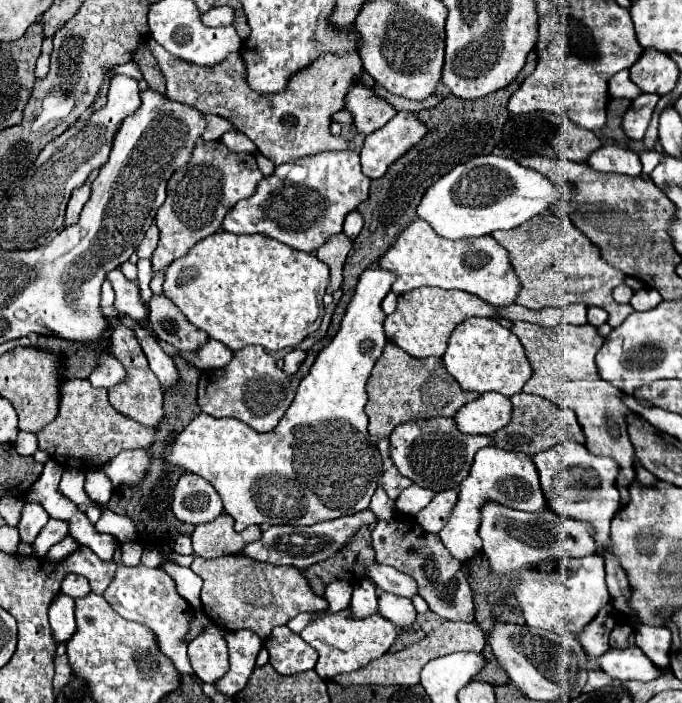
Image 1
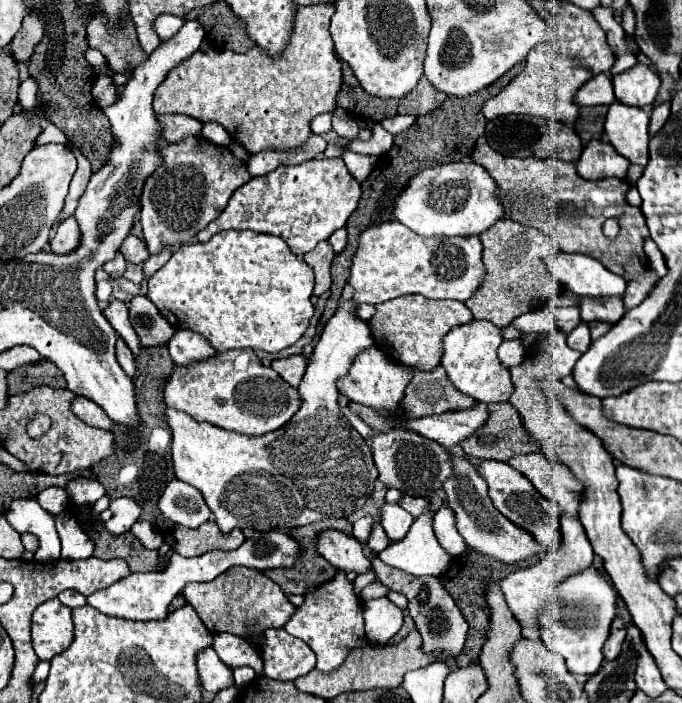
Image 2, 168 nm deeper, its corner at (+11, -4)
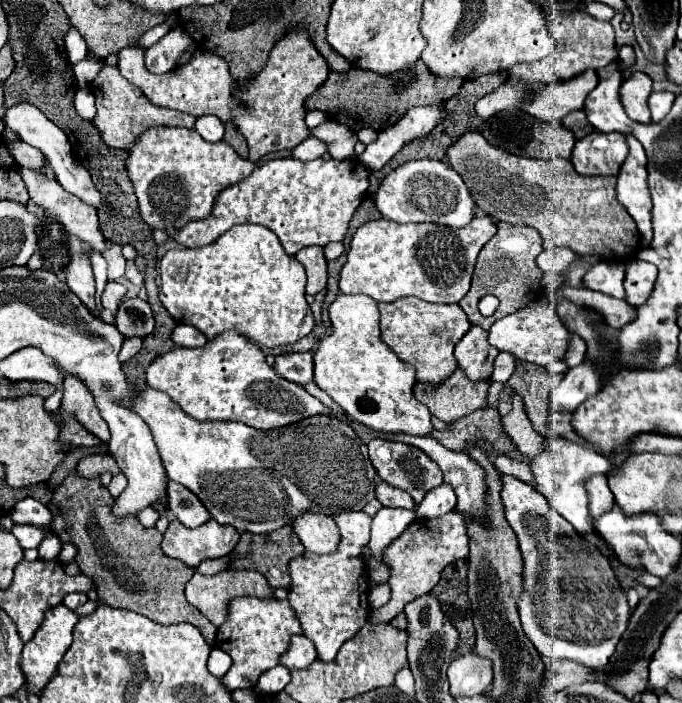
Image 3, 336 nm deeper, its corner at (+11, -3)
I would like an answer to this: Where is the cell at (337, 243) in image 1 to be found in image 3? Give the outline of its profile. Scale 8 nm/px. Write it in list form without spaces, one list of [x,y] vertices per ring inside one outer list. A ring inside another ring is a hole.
[[[321,246],[303,248],[295,254],[295,258],[303,264],[305,274],[307,274],[305,292],[315,296],[317,292],[325,290],[325,286],[327,286],[327,260],[323,256],[323,248]]]

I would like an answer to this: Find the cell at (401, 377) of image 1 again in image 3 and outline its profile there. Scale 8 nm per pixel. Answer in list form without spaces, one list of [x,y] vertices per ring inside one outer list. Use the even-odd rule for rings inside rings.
[[[457,368],[453,376],[437,388],[431,388],[429,384],[415,384],[413,392],[415,398],[421,400],[433,416],[443,422],[453,422],[475,410],[487,408],[489,384],[489,380],[473,382],[461,368]]]

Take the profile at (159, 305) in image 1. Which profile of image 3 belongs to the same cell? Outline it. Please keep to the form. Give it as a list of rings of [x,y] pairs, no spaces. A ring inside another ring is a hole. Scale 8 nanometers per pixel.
[[[141,298],[123,300],[115,314],[115,326],[125,338],[145,338],[155,328],[151,306]]]

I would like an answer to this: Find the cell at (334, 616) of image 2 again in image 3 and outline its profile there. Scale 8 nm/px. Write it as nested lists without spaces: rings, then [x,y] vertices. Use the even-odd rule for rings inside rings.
[[[343,512],[333,516],[341,532],[341,542],[333,554],[301,554],[289,562],[289,602],[297,618],[301,620],[303,634],[315,642],[317,656],[321,660],[333,660],[341,644],[347,642],[361,626],[367,624],[369,614],[369,576],[365,560],[361,560],[361,550],[369,542],[369,528],[373,518],[365,512]]]

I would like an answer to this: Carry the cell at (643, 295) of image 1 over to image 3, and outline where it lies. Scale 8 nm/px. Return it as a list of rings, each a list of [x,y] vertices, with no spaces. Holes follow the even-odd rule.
[[[633,260],[627,264],[625,276],[625,292],[627,302],[631,306],[641,306],[653,292],[653,284],[657,280],[657,266],[641,260]]]

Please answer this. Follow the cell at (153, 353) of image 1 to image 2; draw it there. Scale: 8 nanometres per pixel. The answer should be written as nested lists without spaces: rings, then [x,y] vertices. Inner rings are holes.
[[[111,301],[109,307],[103,311],[103,315],[111,323],[111,327],[119,333],[119,337],[127,343],[127,347],[133,351],[133,355],[139,355],[143,345],[137,339],[137,333],[133,329],[133,325],[129,323],[129,309],[127,309],[127,305],[123,301]]]

